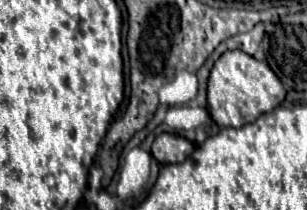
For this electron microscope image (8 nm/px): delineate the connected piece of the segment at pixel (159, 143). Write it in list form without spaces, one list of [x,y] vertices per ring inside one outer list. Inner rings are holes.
[[[164,132],[156,136],[152,144],[152,156],[160,164],[176,164],[176,162],[184,162],[192,154],[192,148],[194,146],[188,138]]]

